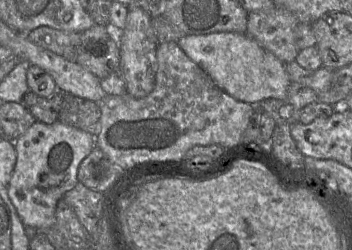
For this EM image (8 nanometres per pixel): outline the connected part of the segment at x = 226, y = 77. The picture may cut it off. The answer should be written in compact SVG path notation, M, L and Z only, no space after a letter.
M214 32L185 35L179 38L177 44L208 74L216 86L238 101L256 106L265 99L282 99L287 95L291 80L286 71L286 63L264 49L247 33Z

